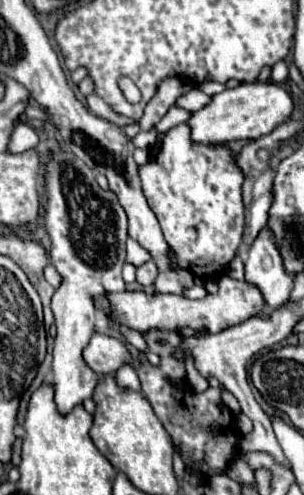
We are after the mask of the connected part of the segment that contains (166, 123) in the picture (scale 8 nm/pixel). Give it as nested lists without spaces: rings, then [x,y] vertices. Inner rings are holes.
[[[171,107],[169,111],[167,111],[167,115],[161,119],[161,123],[157,123],[155,127],[157,127],[157,133],[165,133],[165,131],[169,131],[171,127],[175,127],[175,125],[179,125],[179,123],[185,123],[187,121],[187,117],[189,117],[189,113],[185,115],[183,113],[183,109],[179,109],[179,107]],[[175,113],[181,113],[181,117],[179,119],[175,119]]]

